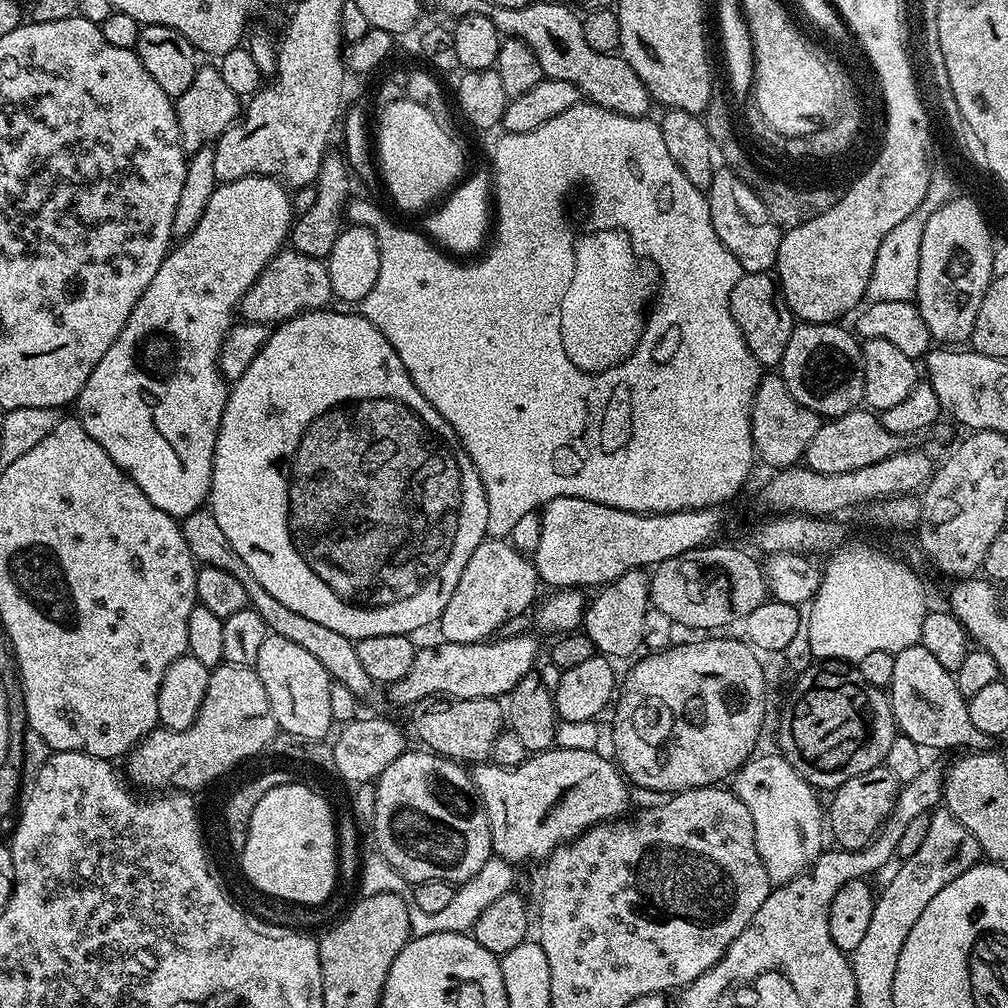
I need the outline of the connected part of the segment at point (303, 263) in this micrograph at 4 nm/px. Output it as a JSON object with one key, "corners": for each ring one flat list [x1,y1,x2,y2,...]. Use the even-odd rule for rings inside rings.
{"corners":[[281,250,268,261,254,286,250,286,248,293,240,299,238,312,247,323,275,326,302,312,327,309,333,300,330,274,324,260,315,260,313,256,304,256,295,250]]}

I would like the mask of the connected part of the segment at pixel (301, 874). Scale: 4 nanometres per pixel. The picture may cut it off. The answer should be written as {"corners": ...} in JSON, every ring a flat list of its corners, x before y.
{"corners":[[299,782,262,794,248,823,244,851,238,856,251,887,290,904,320,906,338,885,336,823,333,805,320,804]]}

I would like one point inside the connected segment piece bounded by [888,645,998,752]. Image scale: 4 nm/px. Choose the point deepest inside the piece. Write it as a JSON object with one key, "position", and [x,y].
{"position":[929,709]}

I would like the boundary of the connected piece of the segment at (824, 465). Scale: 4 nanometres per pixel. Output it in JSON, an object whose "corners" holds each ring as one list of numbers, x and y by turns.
{"corners":[[857,410,847,412,844,416,837,416,821,423,818,434,810,438,810,446,804,452,803,463,815,472,826,474,842,474,850,470,862,470,862,466,874,466,874,462,882,462,882,458,890,458,895,452,901,451,901,437,882,426,879,415,872,410]]}

